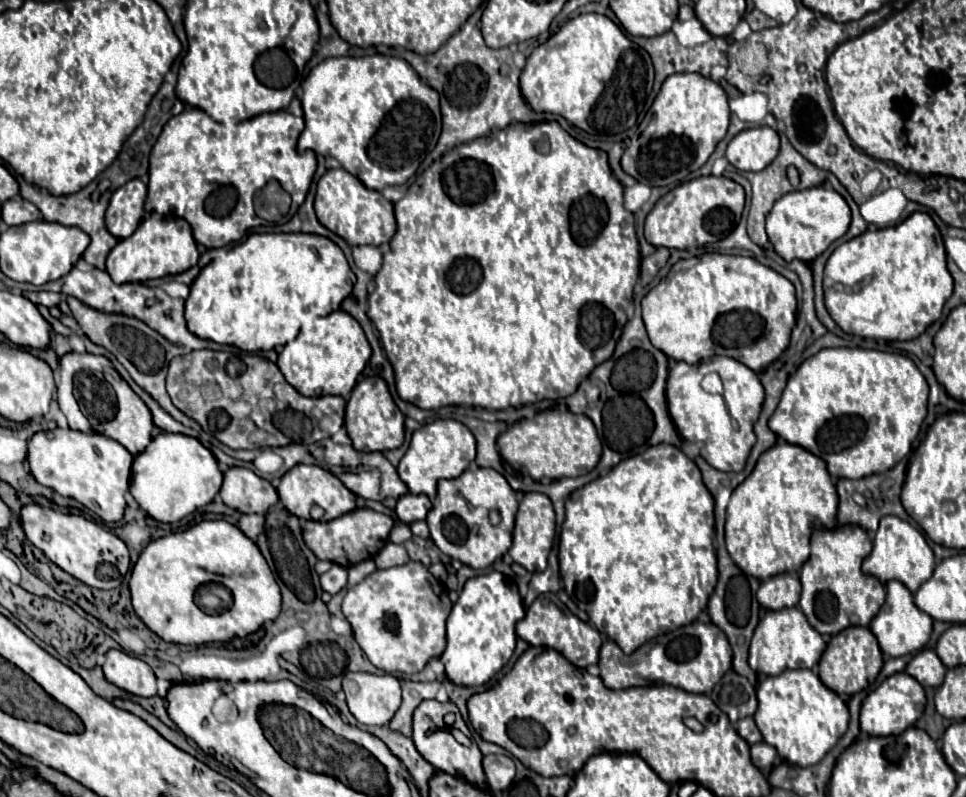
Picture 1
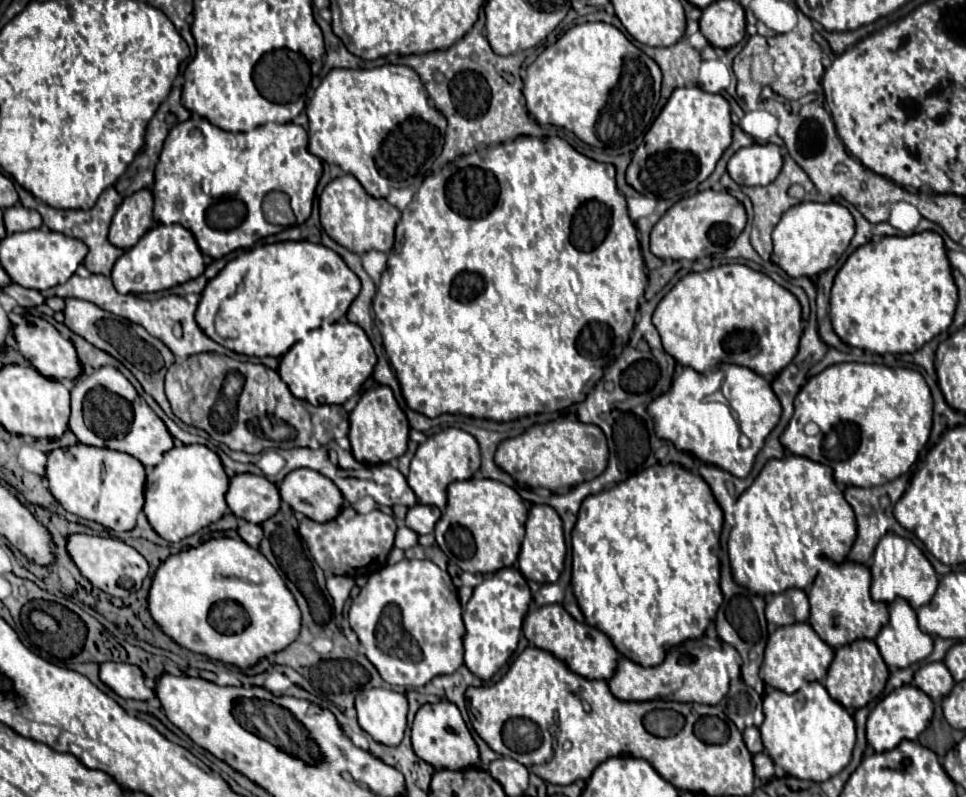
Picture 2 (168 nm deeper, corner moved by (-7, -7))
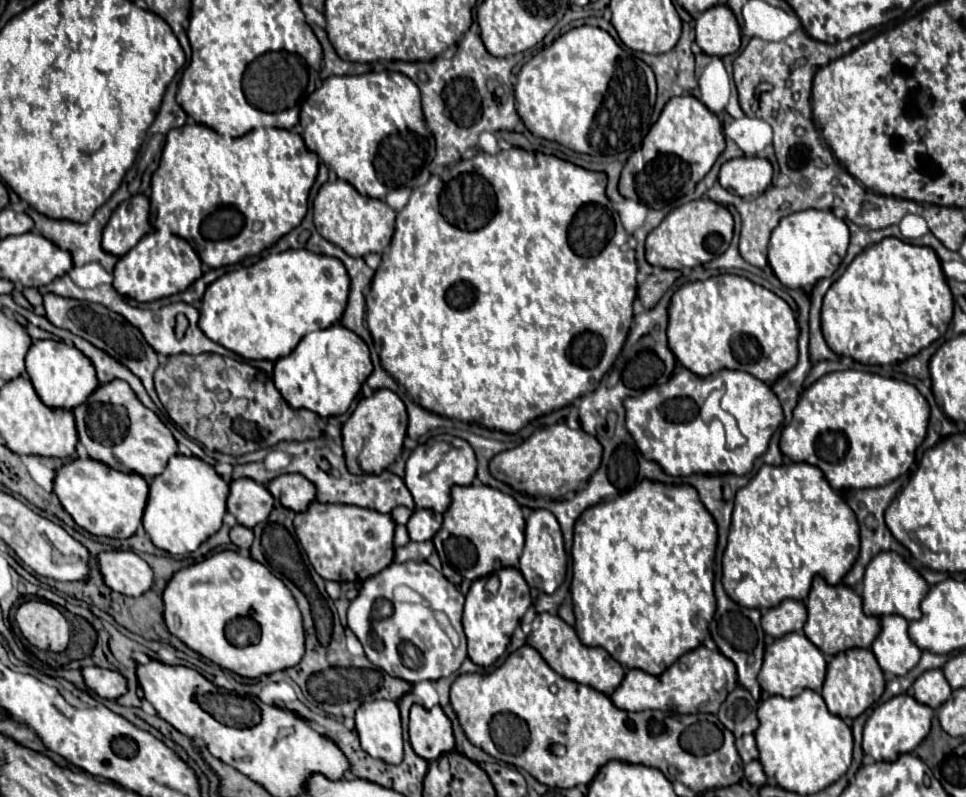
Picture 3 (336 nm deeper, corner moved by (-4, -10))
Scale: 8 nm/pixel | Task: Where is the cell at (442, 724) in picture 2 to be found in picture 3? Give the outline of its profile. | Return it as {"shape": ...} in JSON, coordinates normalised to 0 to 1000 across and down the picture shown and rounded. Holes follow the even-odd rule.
{"shape":[[[425,886],[423,903],[425,936],[442,956],[457,951],[471,939],[471,926],[465,901],[459,896],[457,886],[448,886],[444,893],[438,886]]]}

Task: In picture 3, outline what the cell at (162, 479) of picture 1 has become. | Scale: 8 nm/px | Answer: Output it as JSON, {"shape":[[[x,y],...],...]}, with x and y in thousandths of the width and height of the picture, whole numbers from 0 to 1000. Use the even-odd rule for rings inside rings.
{"shape":[[[183,570],[175,577],[171,592],[158,600],[154,627],[148,645],[148,660],[156,680],[175,695],[202,693],[216,673],[229,662],[237,607],[210,577]]]}

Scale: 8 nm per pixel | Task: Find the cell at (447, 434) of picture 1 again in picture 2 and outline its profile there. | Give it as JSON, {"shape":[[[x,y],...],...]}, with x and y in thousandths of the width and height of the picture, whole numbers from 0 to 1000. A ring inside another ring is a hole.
{"shape":[[[464,536],[451,546],[445,546],[441,556],[433,558],[431,571],[424,581],[422,593],[422,609],[433,624],[433,631],[437,634],[451,634],[453,639],[462,636],[462,611],[468,604],[480,604],[489,601],[491,593],[497,588],[497,561],[495,553],[472,536]]]}

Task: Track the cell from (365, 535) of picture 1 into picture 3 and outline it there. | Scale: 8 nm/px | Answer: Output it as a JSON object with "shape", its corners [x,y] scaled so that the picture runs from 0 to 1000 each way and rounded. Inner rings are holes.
{"shape":[[[322,630],[316,642],[305,647],[303,660],[322,710],[336,728],[376,730],[407,705],[409,655],[405,645],[359,632],[351,635]]]}

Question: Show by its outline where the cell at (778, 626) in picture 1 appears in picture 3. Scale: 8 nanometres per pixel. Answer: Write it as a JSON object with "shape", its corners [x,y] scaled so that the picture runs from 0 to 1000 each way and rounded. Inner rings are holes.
{"shape":[[[819,793],[811,801],[804,801],[794,816],[792,816],[792,828],[790,828],[790,838],[784,848],[788,866],[792,866],[798,873],[811,873],[811,876],[821,876],[825,873],[829,866],[840,863],[844,868],[850,866],[852,853],[854,853],[854,823],[850,821],[848,813],[844,813],[833,795],[827,793]]]}

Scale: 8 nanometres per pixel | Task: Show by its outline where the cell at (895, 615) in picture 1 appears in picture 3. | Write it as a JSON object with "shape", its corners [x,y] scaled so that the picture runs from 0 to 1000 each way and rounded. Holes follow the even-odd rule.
{"shape":[[[933,773],[912,775],[912,793],[902,811],[902,818],[912,841],[924,848],[937,848],[953,826],[953,816],[939,795],[939,778]]]}

